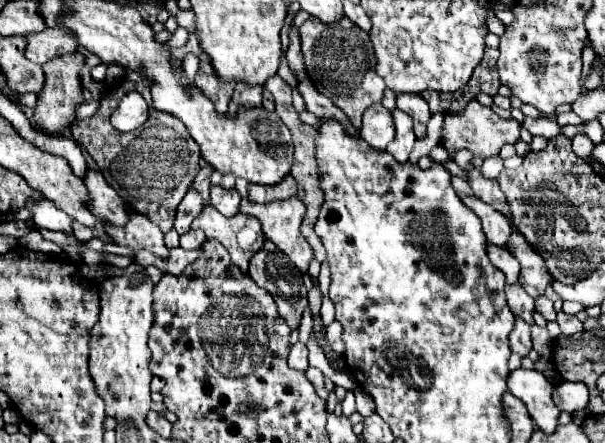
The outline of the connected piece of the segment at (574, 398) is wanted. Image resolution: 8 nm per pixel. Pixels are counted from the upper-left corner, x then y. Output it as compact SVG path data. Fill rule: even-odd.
M561 380L553 388L553 400L559 410L565 412L575 412L575 410L585 410L589 402L589 390L581 382L569 382Z

